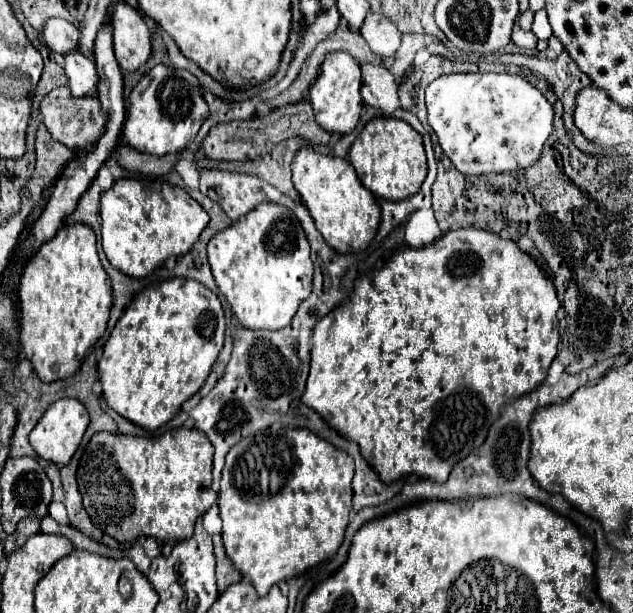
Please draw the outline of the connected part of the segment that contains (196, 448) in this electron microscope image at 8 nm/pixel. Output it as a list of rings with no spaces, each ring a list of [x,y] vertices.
[[[173,428],[161,436],[125,436],[111,432],[97,432],[79,462],[77,486],[83,496],[83,508],[87,510],[91,522],[111,538],[121,544],[135,542],[141,538],[155,538],[157,542],[185,540],[191,536],[199,516],[209,510],[217,494],[211,490],[211,470],[213,470],[213,448],[207,436],[195,428]]]

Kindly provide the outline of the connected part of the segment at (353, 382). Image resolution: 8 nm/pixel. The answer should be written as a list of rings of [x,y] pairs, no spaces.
[[[459,228],[449,230],[433,244],[423,248],[403,246],[399,252],[391,256],[391,260],[373,276],[361,276],[355,280],[351,298],[333,308],[325,318],[321,318],[313,328],[313,348],[311,348],[311,368],[307,378],[307,388],[303,394],[303,404],[311,406],[319,412],[329,426],[333,426],[343,436],[349,436],[361,446],[363,458],[369,466],[379,474],[383,482],[393,482],[409,474],[417,474],[421,478],[431,478],[435,482],[445,482],[451,468],[463,460],[463,456],[471,454],[479,444],[483,444],[487,436],[487,428],[499,418],[499,410],[503,406],[503,396],[519,398],[533,388],[537,388],[549,364],[557,354],[559,332],[557,332],[557,310],[561,308],[557,300],[555,286],[549,278],[539,270],[535,260],[519,250],[513,240],[505,240],[495,232],[479,230],[479,228]]]

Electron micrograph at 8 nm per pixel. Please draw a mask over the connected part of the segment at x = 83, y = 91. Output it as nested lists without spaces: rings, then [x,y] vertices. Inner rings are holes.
[[[71,50],[63,56],[67,88],[71,96],[89,96],[97,92],[97,68],[91,58],[85,58],[79,50]]]

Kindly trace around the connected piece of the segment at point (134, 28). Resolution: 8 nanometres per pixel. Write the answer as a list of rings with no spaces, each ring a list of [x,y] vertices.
[[[117,2],[111,8],[113,48],[115,58],[123,72],[133,72],[147,62],[151,54],[151,36],[141,14],[125,4]]]

